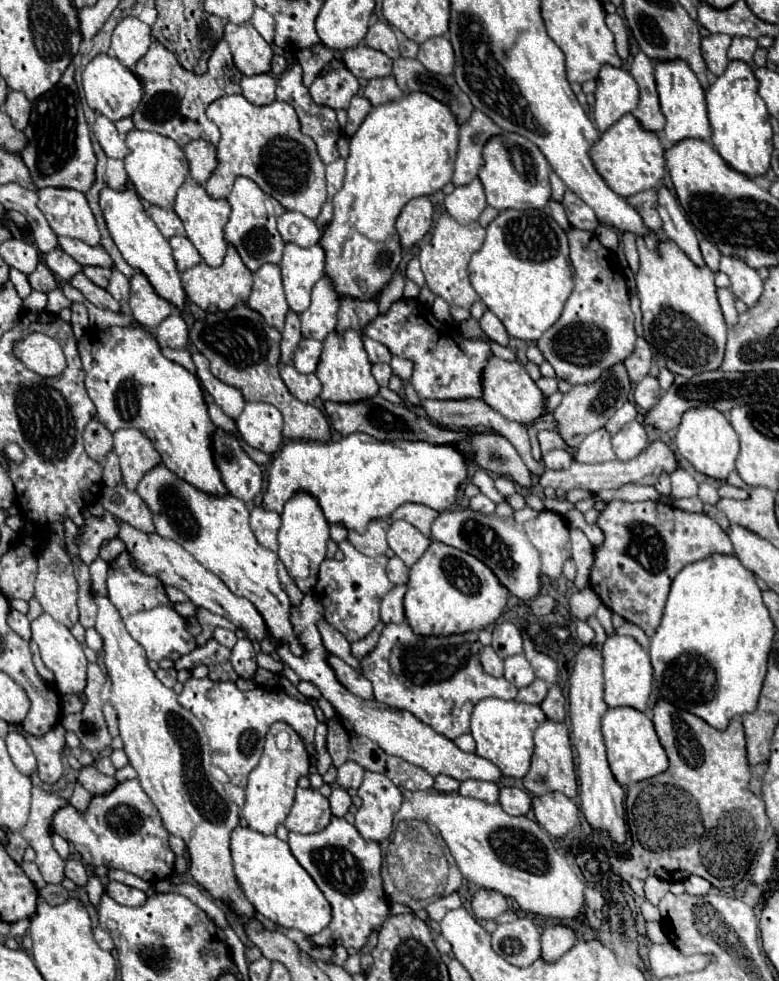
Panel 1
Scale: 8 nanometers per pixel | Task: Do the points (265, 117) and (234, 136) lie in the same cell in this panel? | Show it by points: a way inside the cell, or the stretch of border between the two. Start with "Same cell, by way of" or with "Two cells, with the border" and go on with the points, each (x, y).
Same cell, by way of (251, 126)

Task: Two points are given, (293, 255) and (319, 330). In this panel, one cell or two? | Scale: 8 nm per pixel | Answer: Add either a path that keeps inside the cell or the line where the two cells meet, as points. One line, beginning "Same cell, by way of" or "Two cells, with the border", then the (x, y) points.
Two cells, with the border (300, 316), (310, 306), (311, 294), (314, 285), (316, 285), (316, 283), (322, 277), (325, 276)

